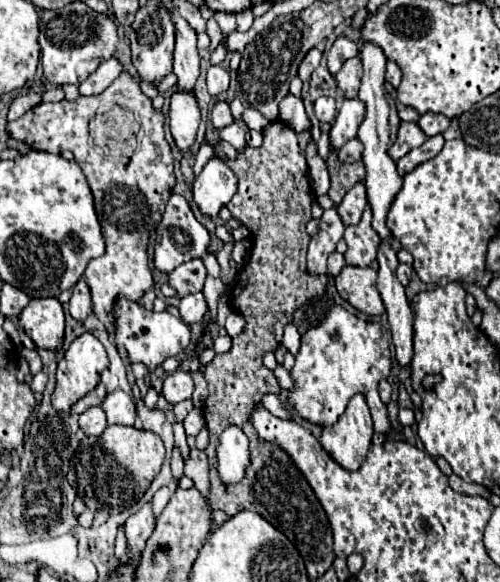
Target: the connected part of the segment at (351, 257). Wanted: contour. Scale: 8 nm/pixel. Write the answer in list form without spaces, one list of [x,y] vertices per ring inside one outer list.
[[[370,206],[364,210],[360,224],[348,226],[344,230],[344,240],[348,244],[348,250],[344,252],[346,264],[350,266],[370,266],[372,260],[376,260],[380,236],[372,228],[372,210]]]

